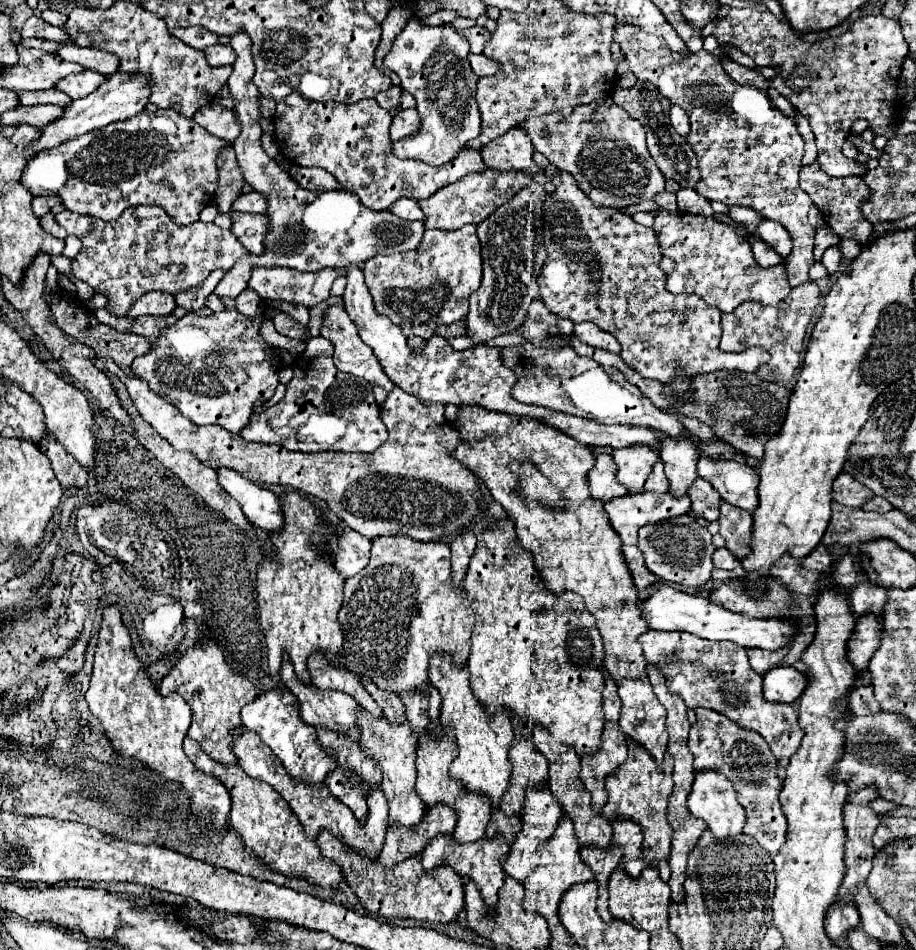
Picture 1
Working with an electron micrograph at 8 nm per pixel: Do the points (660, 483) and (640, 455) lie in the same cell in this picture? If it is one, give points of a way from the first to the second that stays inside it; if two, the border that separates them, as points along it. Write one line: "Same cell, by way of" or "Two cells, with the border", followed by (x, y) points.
Two cells, with the border (644, 491), (645, 482), (647, 481), (649, 474), (652, 472), (653, 466), (660, 461)

